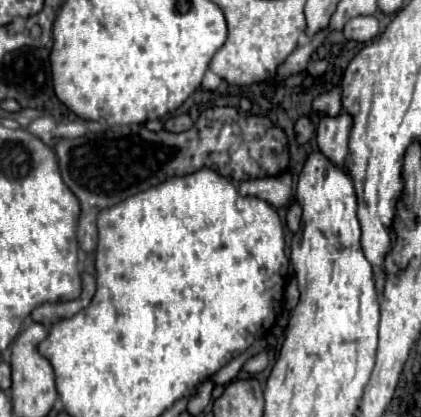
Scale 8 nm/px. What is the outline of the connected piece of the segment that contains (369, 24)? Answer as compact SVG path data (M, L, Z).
M356 16L346 22L344 26L346 40L366 42L378 36L378 20L374 16Z

